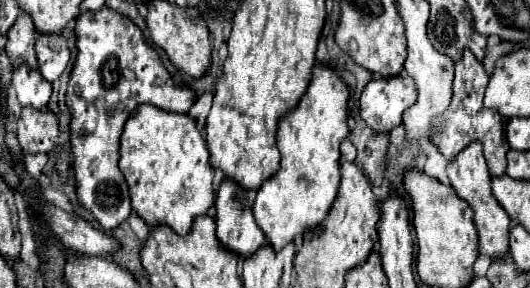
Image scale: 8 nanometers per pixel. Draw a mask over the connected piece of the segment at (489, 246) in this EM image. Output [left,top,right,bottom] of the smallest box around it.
[448,142,510,260]

